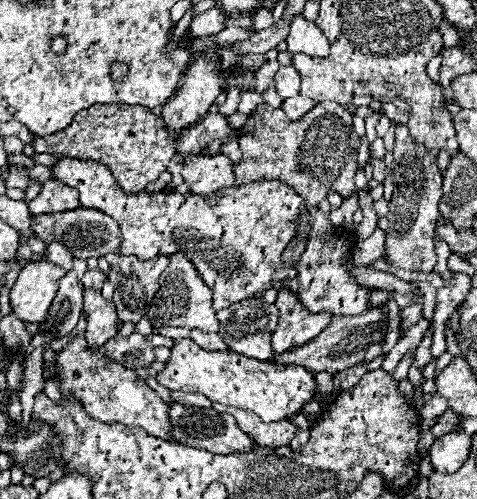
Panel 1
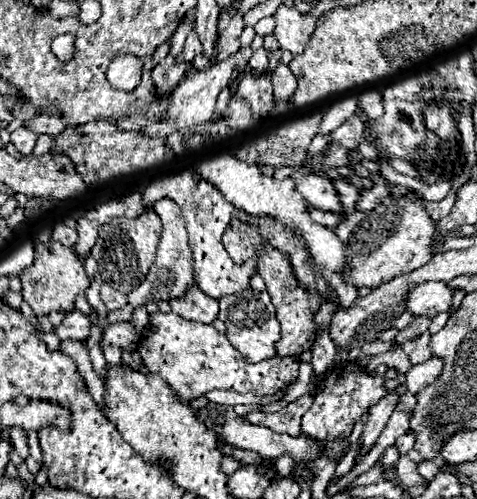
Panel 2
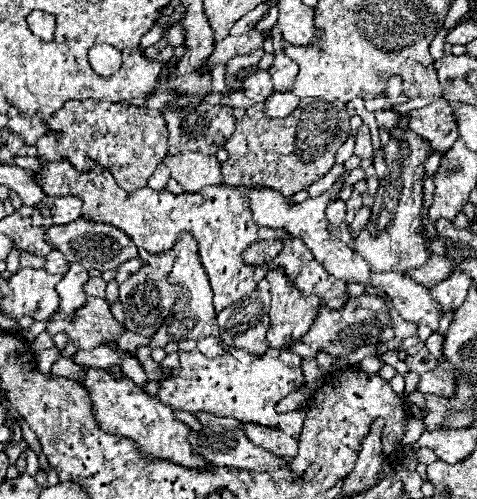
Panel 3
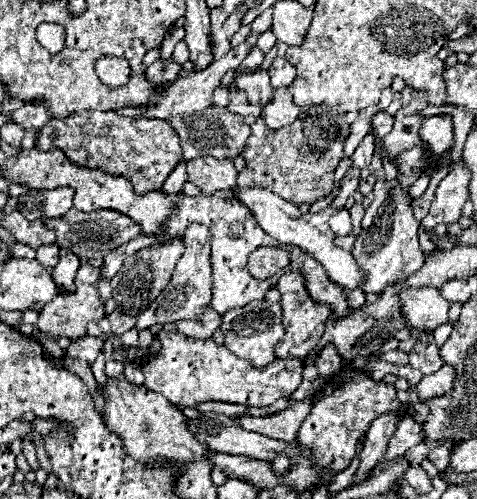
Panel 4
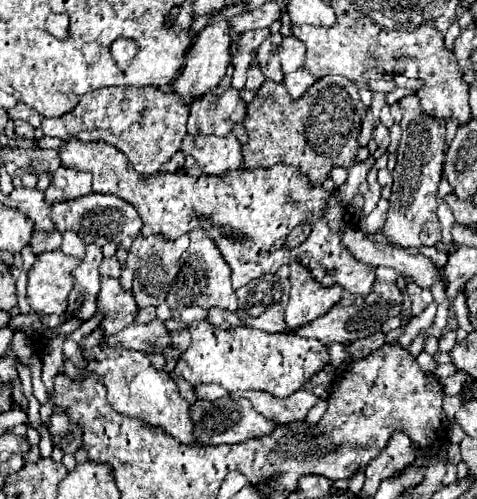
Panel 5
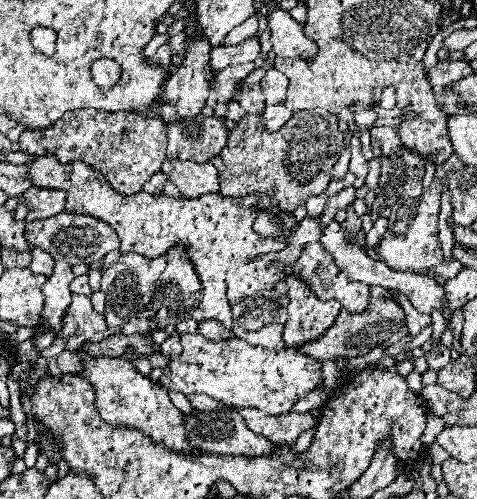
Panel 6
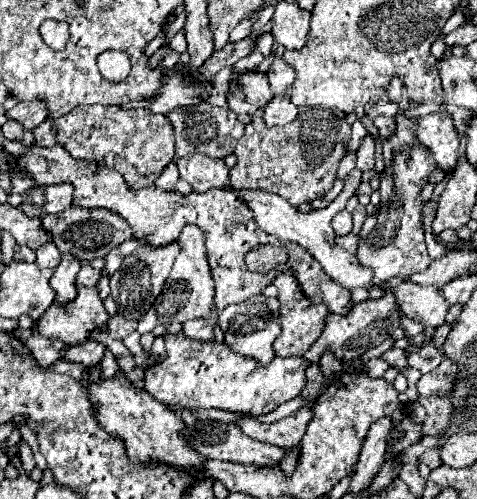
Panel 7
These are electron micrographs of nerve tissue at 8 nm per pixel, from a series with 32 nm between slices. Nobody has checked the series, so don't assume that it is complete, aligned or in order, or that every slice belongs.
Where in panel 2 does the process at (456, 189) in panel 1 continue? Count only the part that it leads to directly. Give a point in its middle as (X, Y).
(472, 199)

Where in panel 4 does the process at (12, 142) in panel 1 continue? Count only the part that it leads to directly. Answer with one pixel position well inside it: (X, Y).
(13, 135)

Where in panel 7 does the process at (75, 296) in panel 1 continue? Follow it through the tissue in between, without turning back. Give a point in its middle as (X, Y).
(64, 281)

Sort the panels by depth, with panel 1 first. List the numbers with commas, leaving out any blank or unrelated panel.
1, 5, 6, 3, 7, 4, 2

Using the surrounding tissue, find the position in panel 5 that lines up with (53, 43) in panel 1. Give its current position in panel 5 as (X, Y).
(53, 24)

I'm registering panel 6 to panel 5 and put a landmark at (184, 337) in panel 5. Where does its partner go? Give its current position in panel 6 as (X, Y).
(176, 349)

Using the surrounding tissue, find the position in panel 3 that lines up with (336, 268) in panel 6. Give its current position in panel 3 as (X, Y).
(317, 262)

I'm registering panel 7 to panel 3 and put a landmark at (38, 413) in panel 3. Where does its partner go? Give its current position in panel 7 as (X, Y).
(35, 412)

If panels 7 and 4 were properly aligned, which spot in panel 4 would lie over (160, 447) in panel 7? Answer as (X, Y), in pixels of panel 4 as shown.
(159, 438)

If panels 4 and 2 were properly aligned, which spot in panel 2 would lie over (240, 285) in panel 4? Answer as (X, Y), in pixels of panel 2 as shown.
(224, 269)

